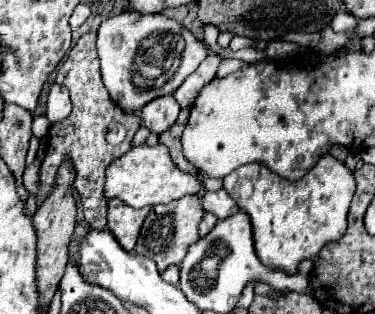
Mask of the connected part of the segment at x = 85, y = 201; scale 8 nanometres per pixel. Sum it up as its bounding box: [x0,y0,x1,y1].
[40,33,140,229]

